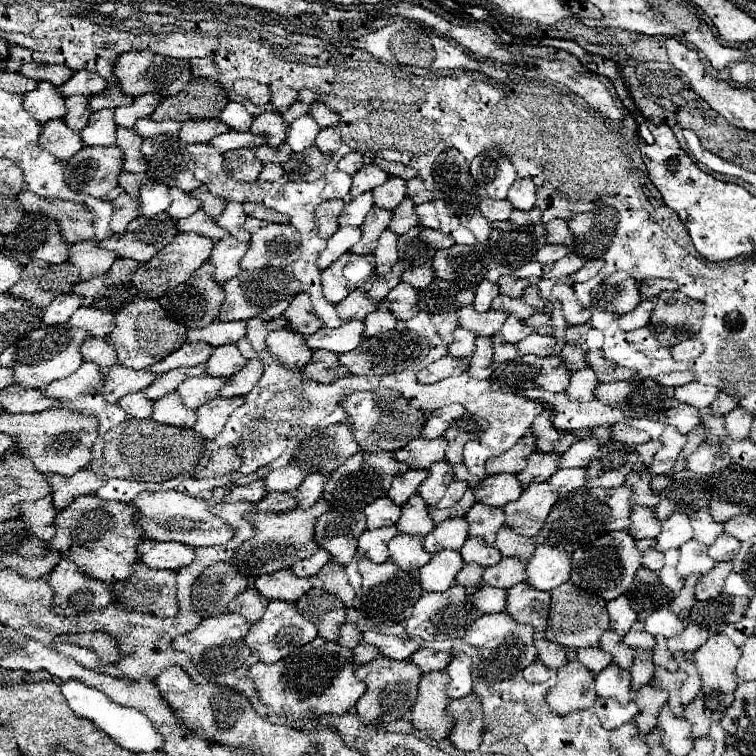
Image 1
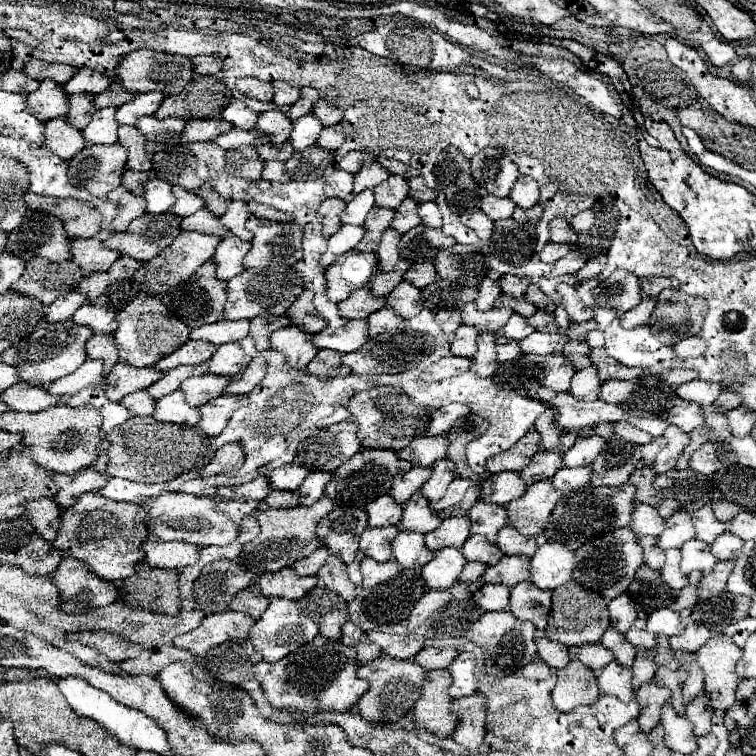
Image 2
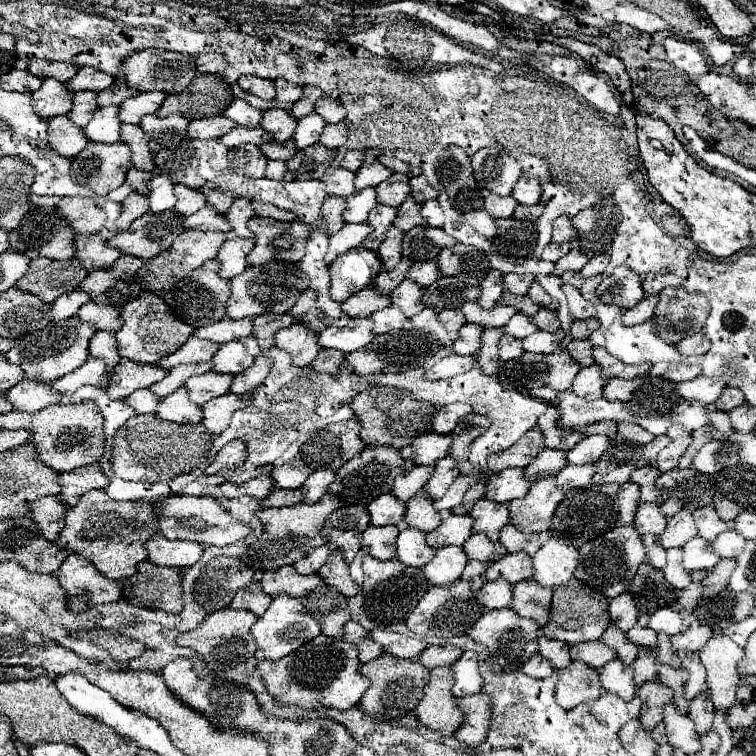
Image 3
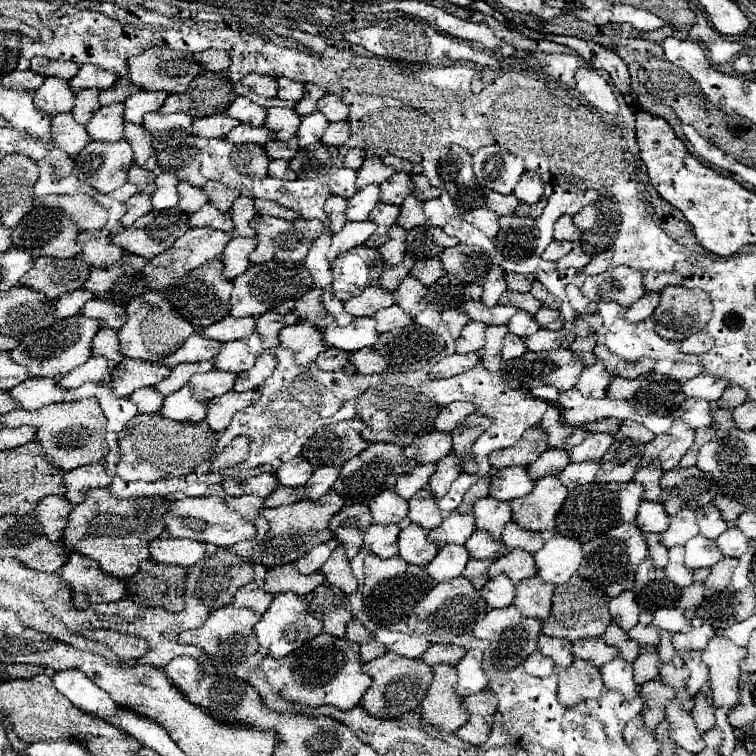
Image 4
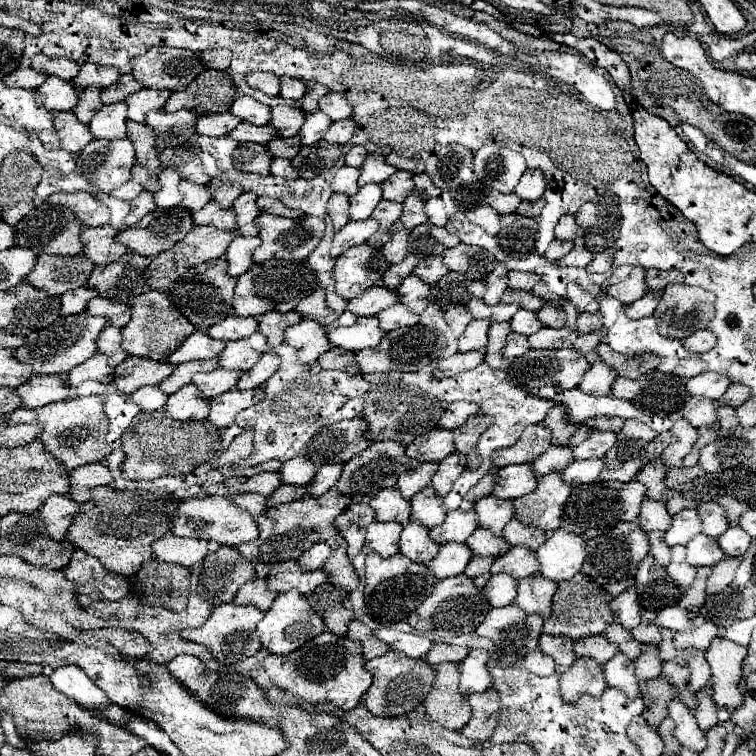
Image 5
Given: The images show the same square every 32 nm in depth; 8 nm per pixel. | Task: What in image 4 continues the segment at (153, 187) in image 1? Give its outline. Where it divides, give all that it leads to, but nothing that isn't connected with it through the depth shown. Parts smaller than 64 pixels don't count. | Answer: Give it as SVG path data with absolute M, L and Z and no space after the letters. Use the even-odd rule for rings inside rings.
M166 172L166 174L158 174L156 176L156 190L152 194L152 206L154 210L168 210L174 208L178 204L178 192L176 192L176 176Z

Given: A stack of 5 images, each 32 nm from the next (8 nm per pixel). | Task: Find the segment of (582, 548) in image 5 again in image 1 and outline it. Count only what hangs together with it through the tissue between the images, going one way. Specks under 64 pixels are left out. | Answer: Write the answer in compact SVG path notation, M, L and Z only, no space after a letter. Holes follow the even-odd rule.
M538 546L534 556L526 562L526 582L536 588L550 592L564 584L570 576L570 554L556 546Z

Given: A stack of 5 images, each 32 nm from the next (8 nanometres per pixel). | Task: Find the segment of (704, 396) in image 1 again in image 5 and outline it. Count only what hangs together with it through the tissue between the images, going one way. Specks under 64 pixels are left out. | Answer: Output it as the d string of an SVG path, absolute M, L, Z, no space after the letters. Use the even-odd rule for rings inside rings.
M702 372L686 382L686 392L690 396L710 396L712 400L718 400L730 384L732 384L732 380L728 380L722 374Z

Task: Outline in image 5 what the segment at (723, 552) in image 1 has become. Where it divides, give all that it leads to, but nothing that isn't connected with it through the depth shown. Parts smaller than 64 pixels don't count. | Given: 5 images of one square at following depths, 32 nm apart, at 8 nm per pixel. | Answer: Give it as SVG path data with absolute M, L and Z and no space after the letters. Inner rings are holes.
M732 524L720 538L718 538L718 544L724 552L724 556L744 556L746 550L750 548L750 542L752 538L742 530L738 528L738 524Z

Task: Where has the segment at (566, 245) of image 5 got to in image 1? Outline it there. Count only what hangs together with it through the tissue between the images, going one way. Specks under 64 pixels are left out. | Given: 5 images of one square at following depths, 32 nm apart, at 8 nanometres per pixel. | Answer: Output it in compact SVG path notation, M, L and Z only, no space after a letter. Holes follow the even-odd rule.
M544 244L538 254L536 254L536 260L540 264L554 264L556 260L564 258L566 254L570 254L570 248L568 246L552 246L552 244Z

